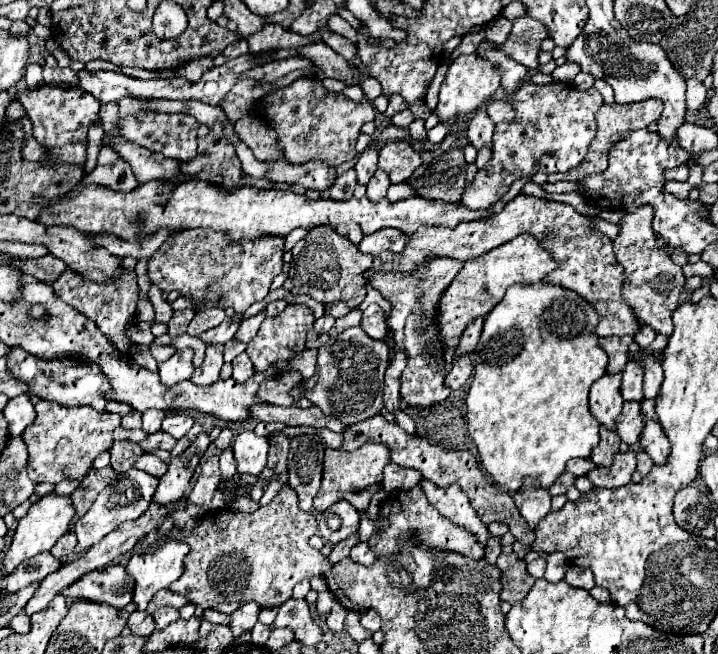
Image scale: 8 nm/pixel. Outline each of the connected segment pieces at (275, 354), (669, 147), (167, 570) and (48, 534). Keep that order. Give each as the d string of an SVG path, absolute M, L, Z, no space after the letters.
M288 304L286 310L274 318L266 318L258 330L258 334L248 342L246 354L250 356L256 372L266 372L268 368L272 368L274 362L278 360L290 360L292 356L296 356L298 352L302 352L306 346L306 334L314 324L314 314L308 306L304 304Z
M648 128L632 132L628 138L614 144L608 154L608 170L602 174L586 176L578 182L578 192L590 198L600 208L622 208L632 212L632 208L650 204L654 210L664 202L664 170L688 162L688 152L678 146L678 142L660 140L656 132Z
M162 524L158 534L156 534L156 540L164 540L152 554L144 554L144 556L138 556L134 554L126 566L126 572L130 576L134 576L136 580L136 588L134 588L134 602L140 610L144 610L150 602L150 598L162 590L162 588L168 588L174 580L178 580L184 572L184 556L188 554L188 544L186 542L180 542L180 540L174 540L170 538L170 530L172 530L172 524Z
M48 494L48 496L42 496L36 504L32 504L30 510L28 510L28 514L18 522L16 534L12 538L12 544L10 544L10 548L8 548L8 552L4 556L4 564L2 564L4 574L10 574L20 562L24 562L24 560L40 554L44 550L50 550L60 536L64 536L66 532L70 532L74 514L76 514L76 510L72 508L70 496Z

